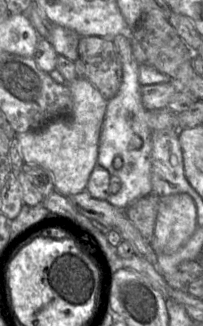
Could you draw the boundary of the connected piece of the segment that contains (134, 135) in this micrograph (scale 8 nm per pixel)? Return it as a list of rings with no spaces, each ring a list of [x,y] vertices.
[[[135,59],[122,64],[122,73],[118,93],[107,102],[97,165],[105,168],[111,176],[120,178],[120,191],[111,194],[106,201],[120,210],[125,210],[135,200],[153,193],[151,184],[152,130],[148,125],[148,110],[141,100],[141,87],[167,83],[171,78],[146,63],[138,64]]]

